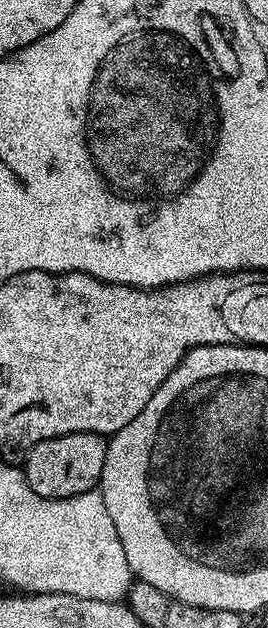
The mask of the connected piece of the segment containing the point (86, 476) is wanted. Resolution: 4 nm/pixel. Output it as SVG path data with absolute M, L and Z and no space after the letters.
M65 434L29 447L24 465L26 482L45 498L71 498L94 490L102 481L107 439L101 434Z

